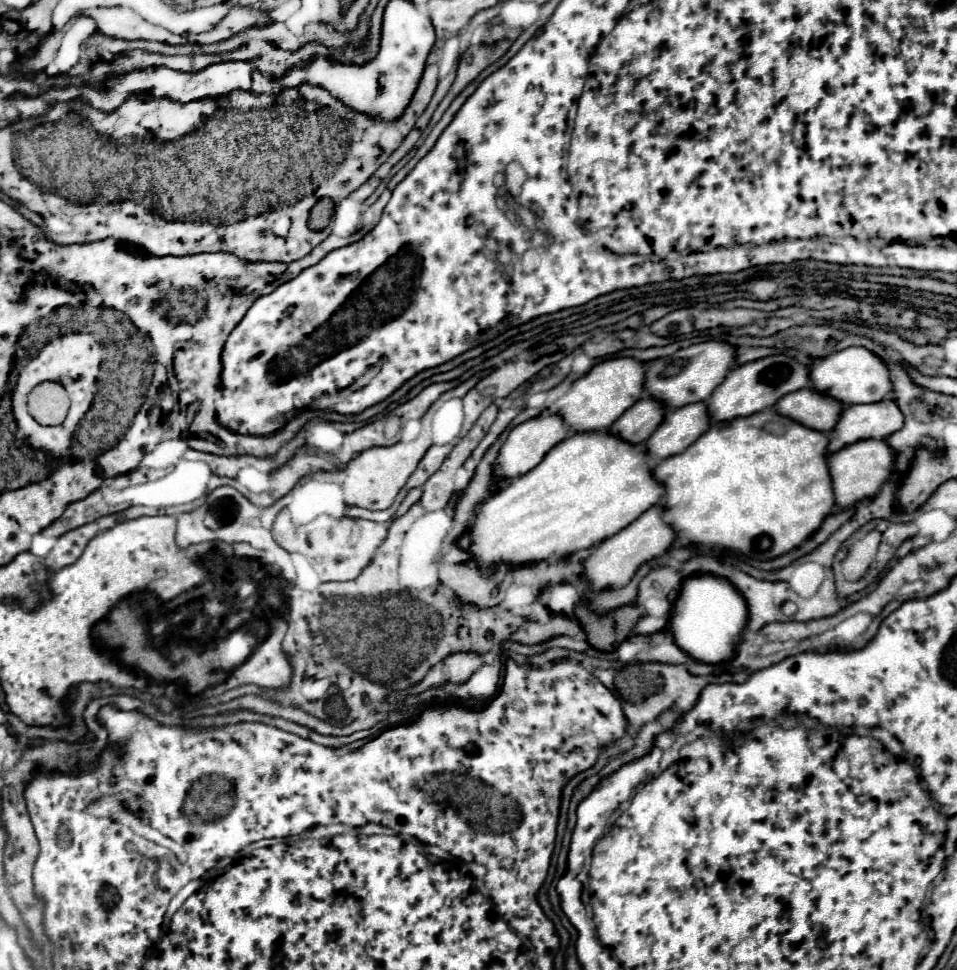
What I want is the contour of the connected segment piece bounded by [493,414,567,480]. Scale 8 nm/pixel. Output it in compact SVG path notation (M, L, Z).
M549 414L549 416L537 416L537 418L531 418L519 426L515 426L505 444L501 446L499 450L499 456L493 464L493 478L495 480L509 480L509 478L515 478L519 474L525 474L529 470L533 470L541 460L543 456L555 446L559 444L561 440L567 438L567 428L565 428L565 422L561 420L561 416L557 414Z

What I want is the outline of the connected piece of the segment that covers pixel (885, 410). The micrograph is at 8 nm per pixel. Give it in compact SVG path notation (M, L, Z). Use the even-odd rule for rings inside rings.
M893 400L875 404L845 406L839 414L835 428L829 432L827 454L833 454L857 440L881 440L903 426L903 414Z

